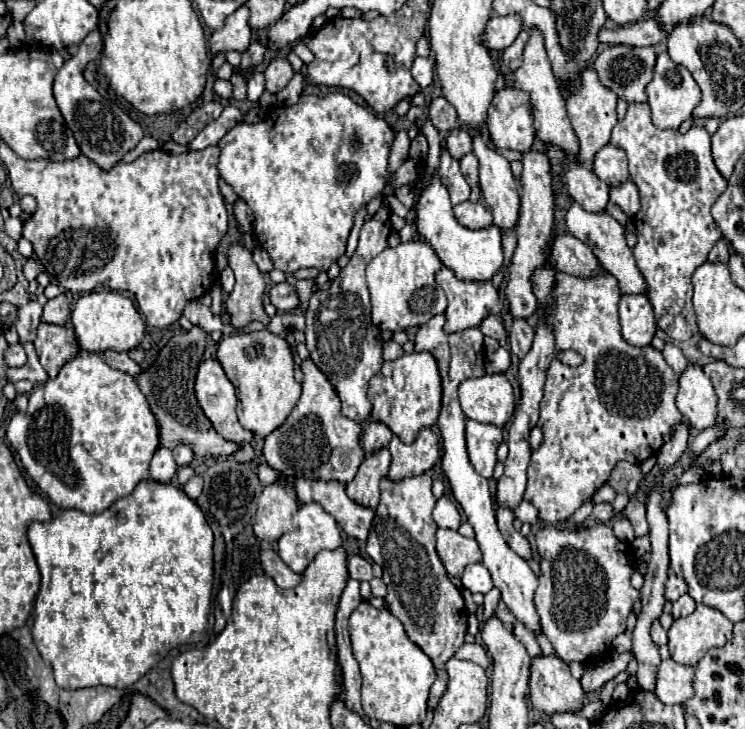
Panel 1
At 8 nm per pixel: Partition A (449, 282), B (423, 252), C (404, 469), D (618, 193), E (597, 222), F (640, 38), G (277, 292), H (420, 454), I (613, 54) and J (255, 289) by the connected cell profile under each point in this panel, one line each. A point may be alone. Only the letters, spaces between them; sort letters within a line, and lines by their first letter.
A
B
C H
D
E
F
G
I
J

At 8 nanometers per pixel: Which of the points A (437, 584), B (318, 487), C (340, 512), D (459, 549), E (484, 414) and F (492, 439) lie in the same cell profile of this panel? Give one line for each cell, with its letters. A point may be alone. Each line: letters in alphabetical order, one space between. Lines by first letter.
A
B C
D
E
F

